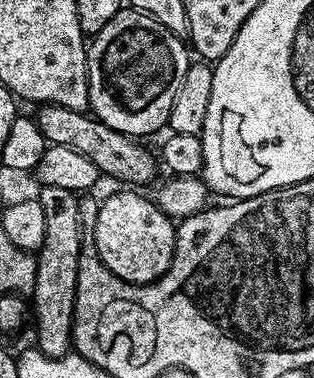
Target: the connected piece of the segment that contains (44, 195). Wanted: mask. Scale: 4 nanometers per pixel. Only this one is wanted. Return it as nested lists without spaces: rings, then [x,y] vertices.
[[[42,187],[36,198],[44,209],[44,245],[36,252],[36,277],[32,292],[32,323],[38,330],[37,350],[59,359],[72,351],[74,306],[78,288],[78,266],[82,256],[84,228],[80,199],[75,192],[59,187]]]

